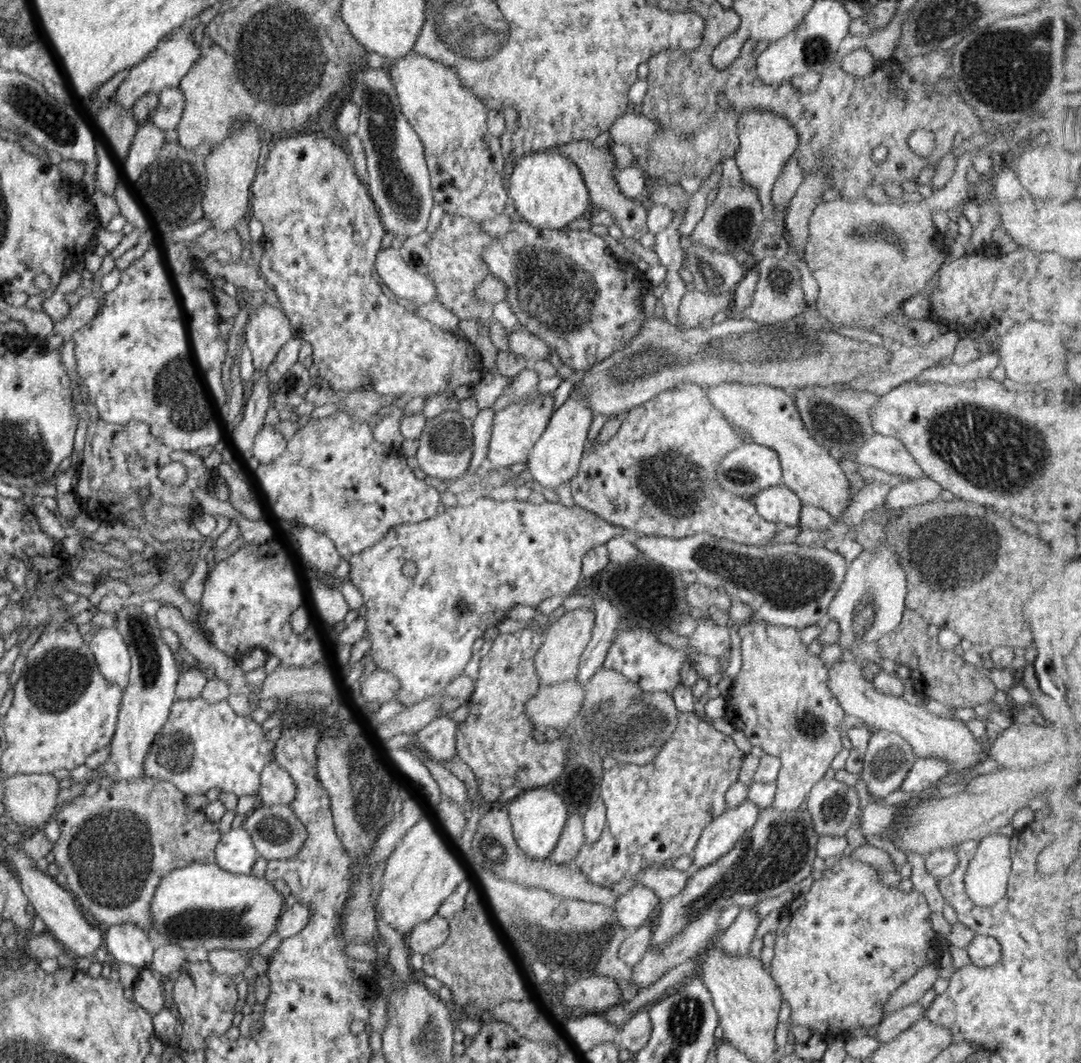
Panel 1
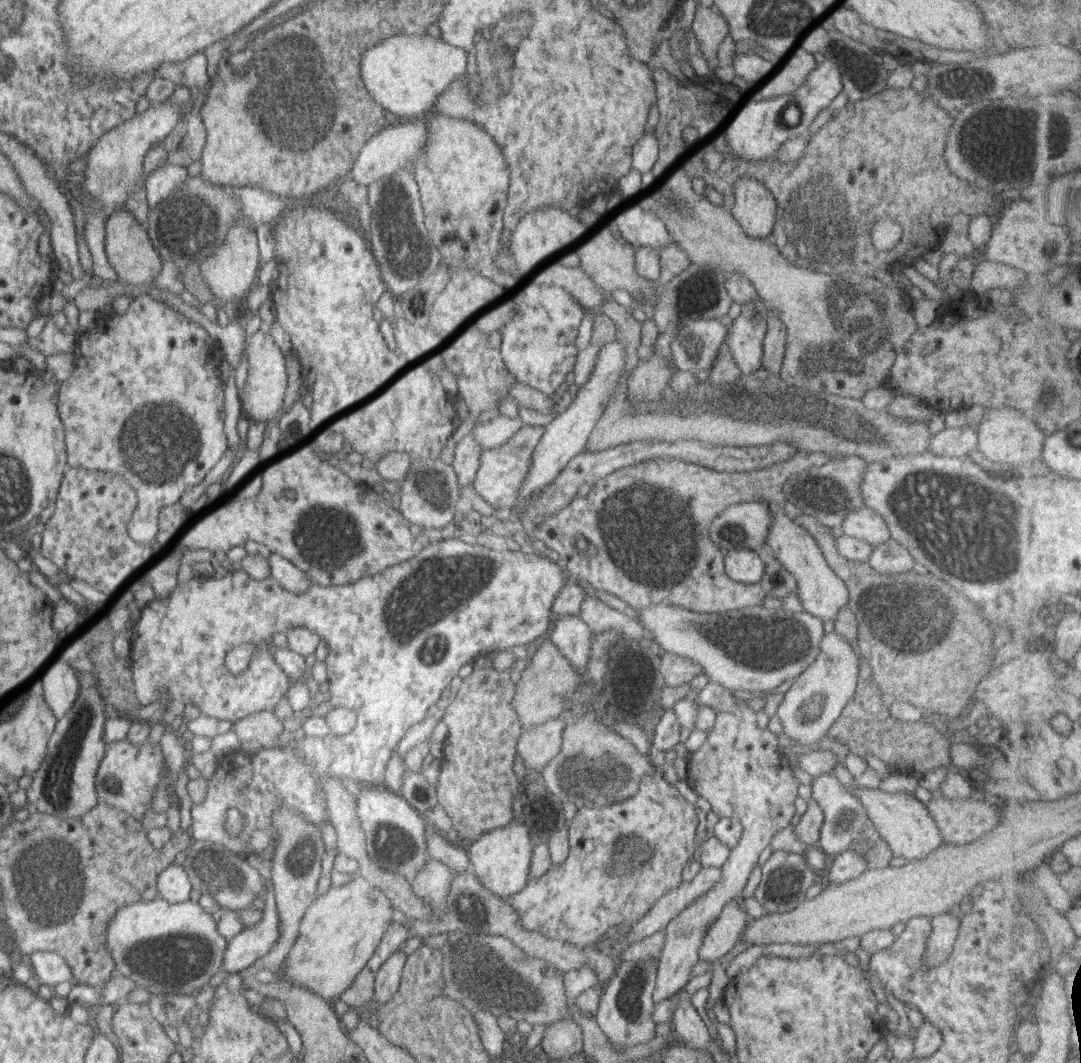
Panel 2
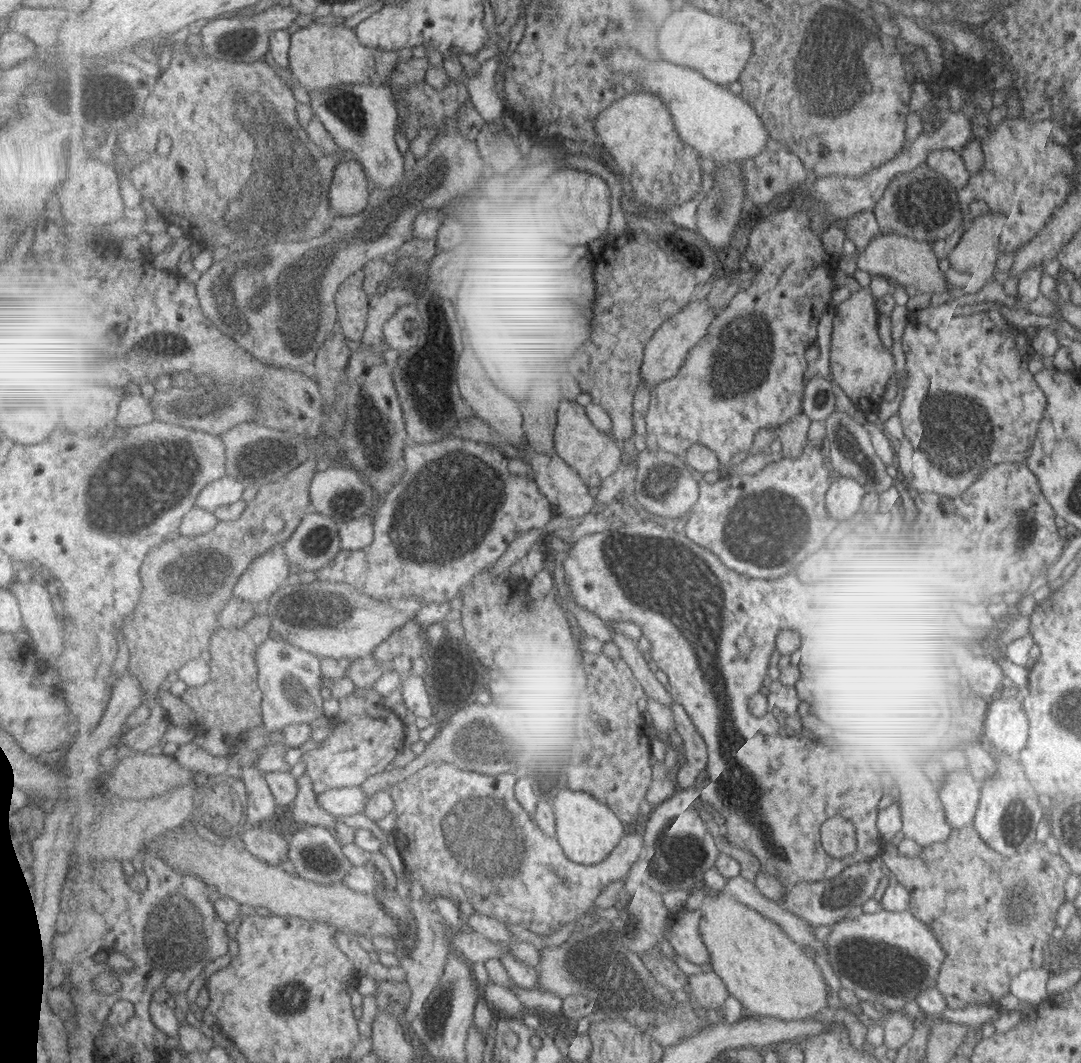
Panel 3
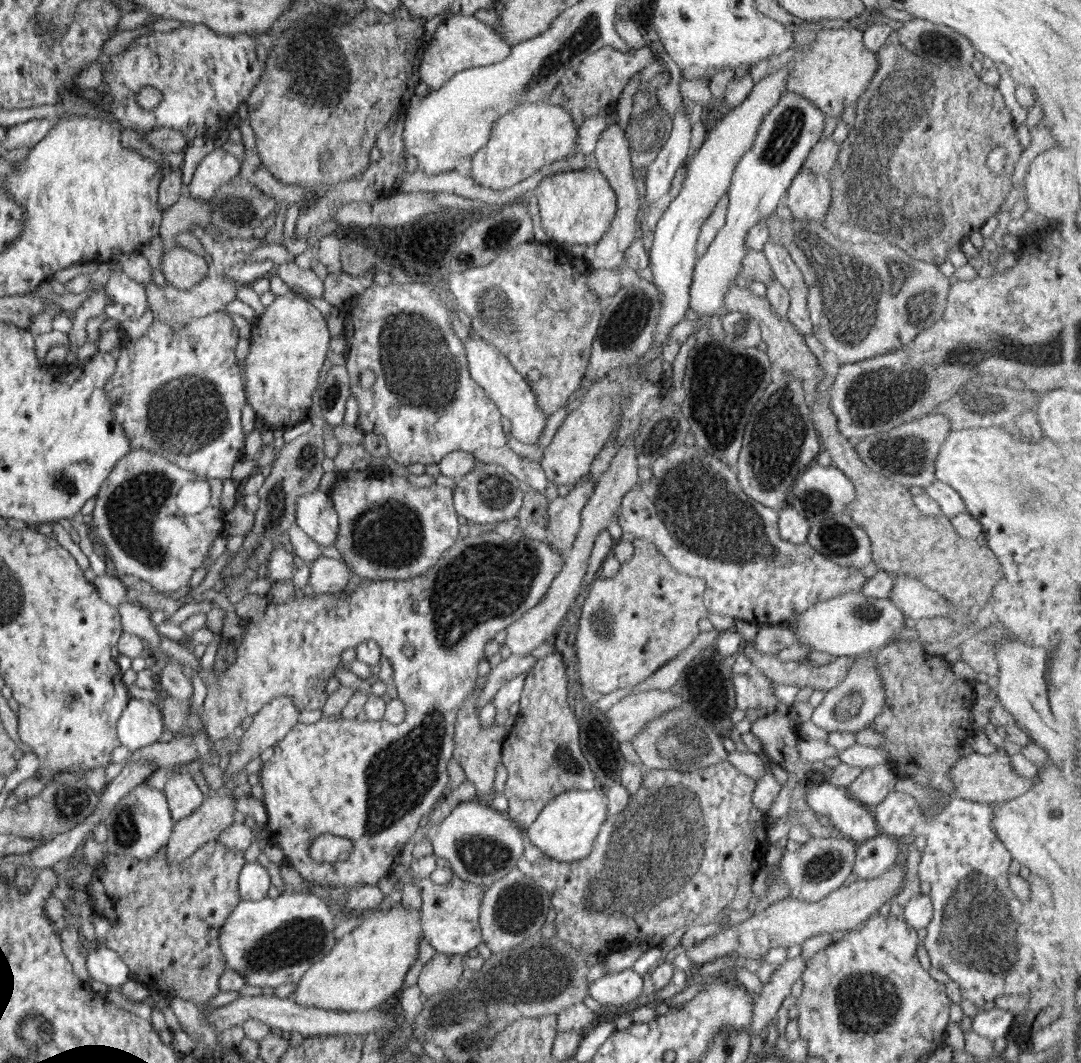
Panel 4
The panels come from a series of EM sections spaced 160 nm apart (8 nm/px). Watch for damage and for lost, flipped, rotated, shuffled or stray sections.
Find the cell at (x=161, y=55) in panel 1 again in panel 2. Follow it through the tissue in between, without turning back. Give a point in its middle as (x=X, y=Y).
(x=122, y=151)

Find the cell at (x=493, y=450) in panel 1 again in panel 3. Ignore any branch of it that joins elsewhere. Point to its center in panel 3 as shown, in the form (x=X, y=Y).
(x=592, y=454)

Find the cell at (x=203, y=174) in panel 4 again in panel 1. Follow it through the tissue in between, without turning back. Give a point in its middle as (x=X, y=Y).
(x=149, y=140)

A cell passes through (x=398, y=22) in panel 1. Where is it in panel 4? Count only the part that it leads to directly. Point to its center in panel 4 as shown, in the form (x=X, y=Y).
(x=460, y=42)

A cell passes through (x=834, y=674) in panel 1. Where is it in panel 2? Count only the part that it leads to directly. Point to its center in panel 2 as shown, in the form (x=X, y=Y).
(x=910, y=828)

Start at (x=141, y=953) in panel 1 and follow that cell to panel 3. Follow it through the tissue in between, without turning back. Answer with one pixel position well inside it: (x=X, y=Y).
(x=1029, y=986)

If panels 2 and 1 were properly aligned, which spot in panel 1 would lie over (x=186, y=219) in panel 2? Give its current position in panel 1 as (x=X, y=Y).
(x=180, y=183)

